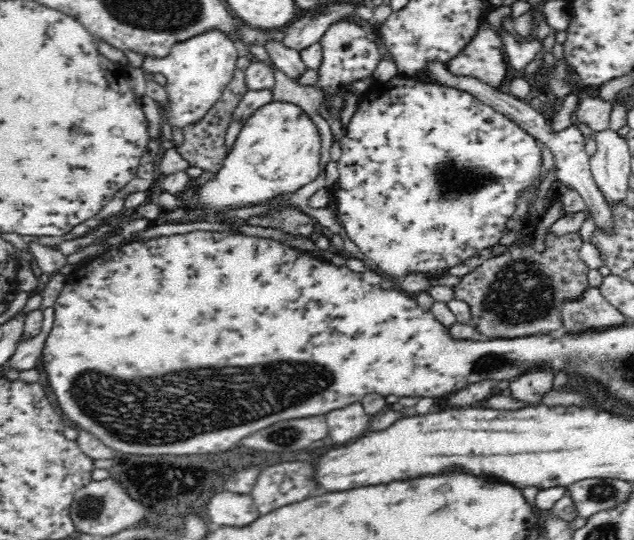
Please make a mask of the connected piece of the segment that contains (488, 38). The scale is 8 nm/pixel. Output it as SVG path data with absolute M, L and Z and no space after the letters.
M482 17L478 23L478 31L474 37L462 48L462 51L445 63L446 70L454 76L466 76L476 78L490 87L499 90L505 81L508 81L508 66L503 50L503 37L499 31L493 28L489 19Z

